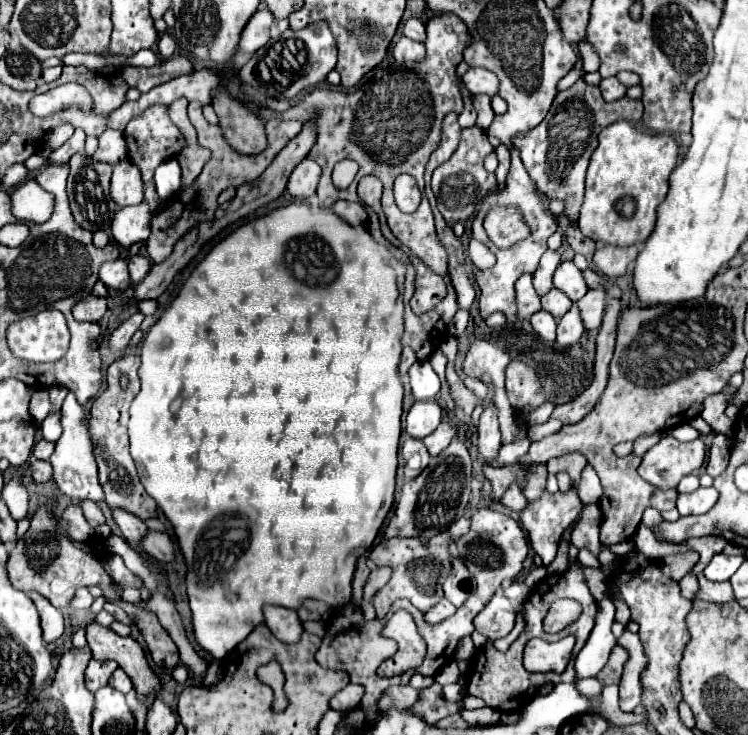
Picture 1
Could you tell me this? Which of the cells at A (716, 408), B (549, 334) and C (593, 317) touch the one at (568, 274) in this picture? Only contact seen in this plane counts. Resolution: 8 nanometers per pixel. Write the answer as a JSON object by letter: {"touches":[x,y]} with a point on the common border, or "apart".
{"A":"apart","B":"apart","C":{"touches":[583,295]}}

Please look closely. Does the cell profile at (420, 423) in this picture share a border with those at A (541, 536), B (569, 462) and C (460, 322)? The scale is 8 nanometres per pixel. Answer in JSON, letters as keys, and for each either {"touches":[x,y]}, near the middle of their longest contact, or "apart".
{"A":"apart","B":"apart","C":"apart"}

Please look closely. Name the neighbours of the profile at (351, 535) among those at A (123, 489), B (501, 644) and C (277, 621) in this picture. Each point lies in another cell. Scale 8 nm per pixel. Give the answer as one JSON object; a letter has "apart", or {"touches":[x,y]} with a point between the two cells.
{"A":{"touches":[141,481]},"B":"apart","C":{"touches":[276,605]}}

